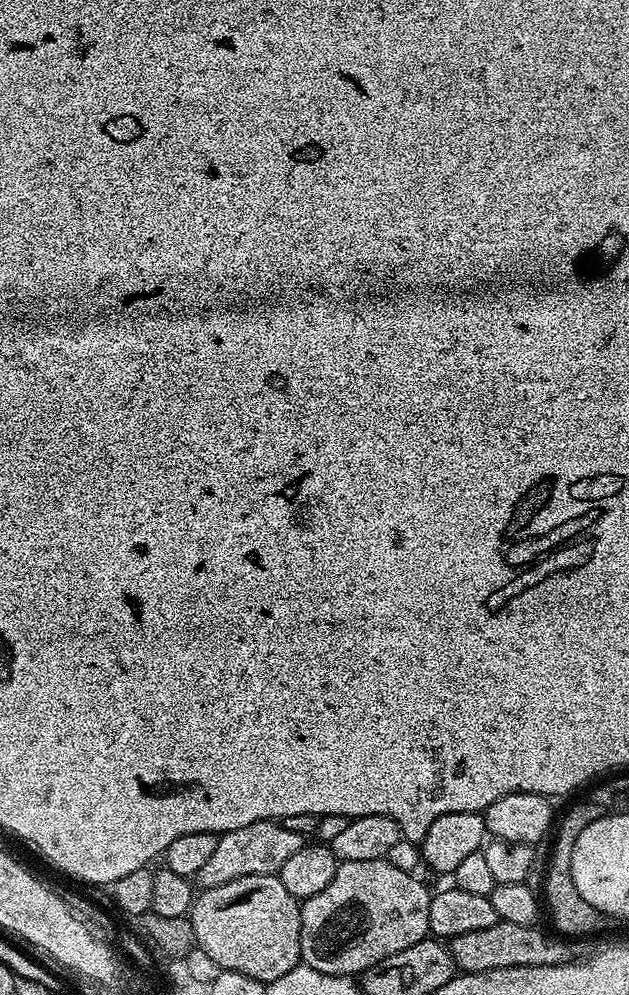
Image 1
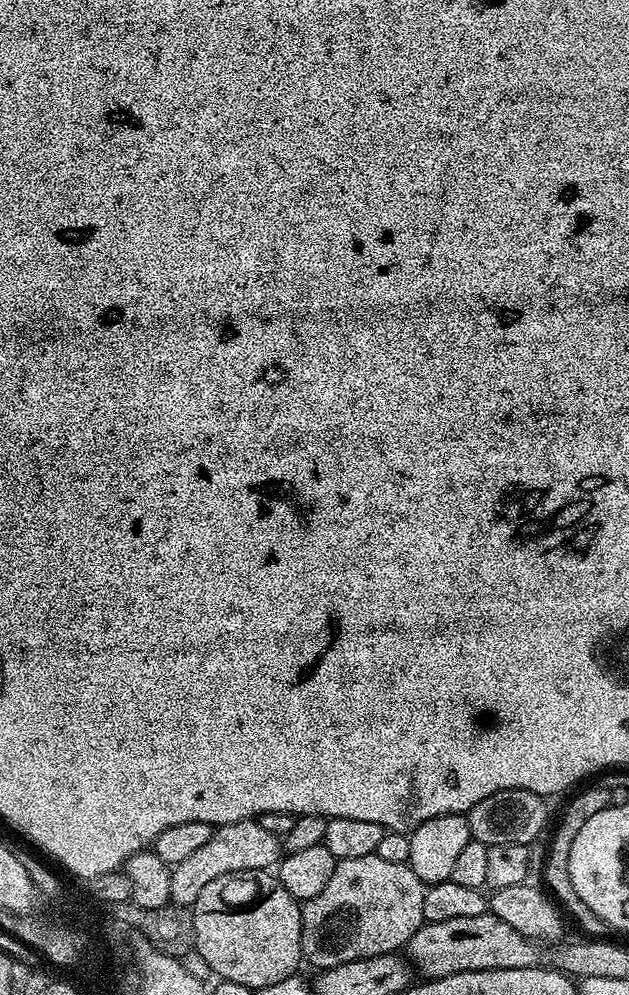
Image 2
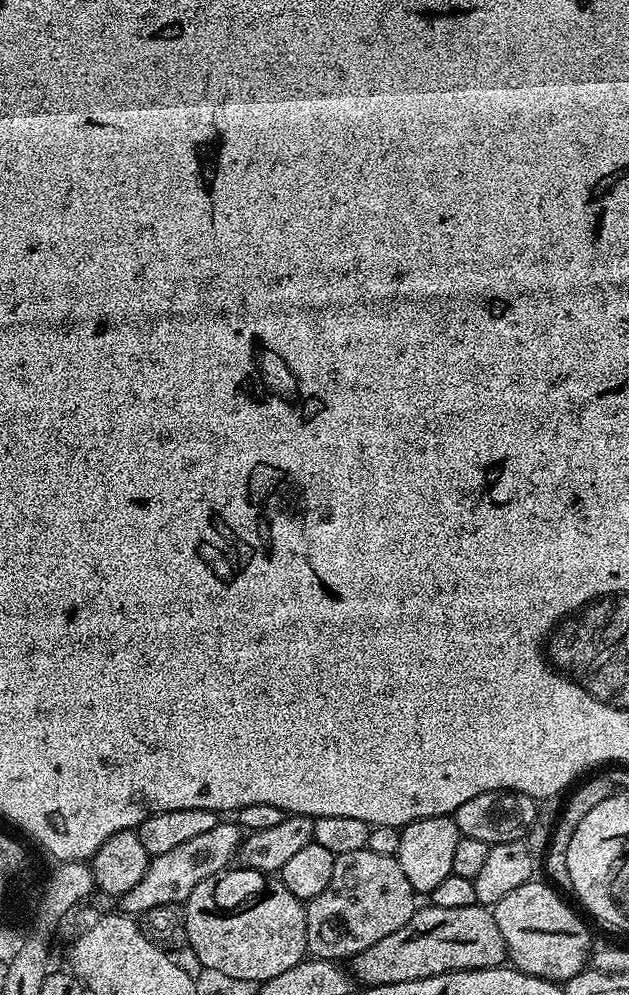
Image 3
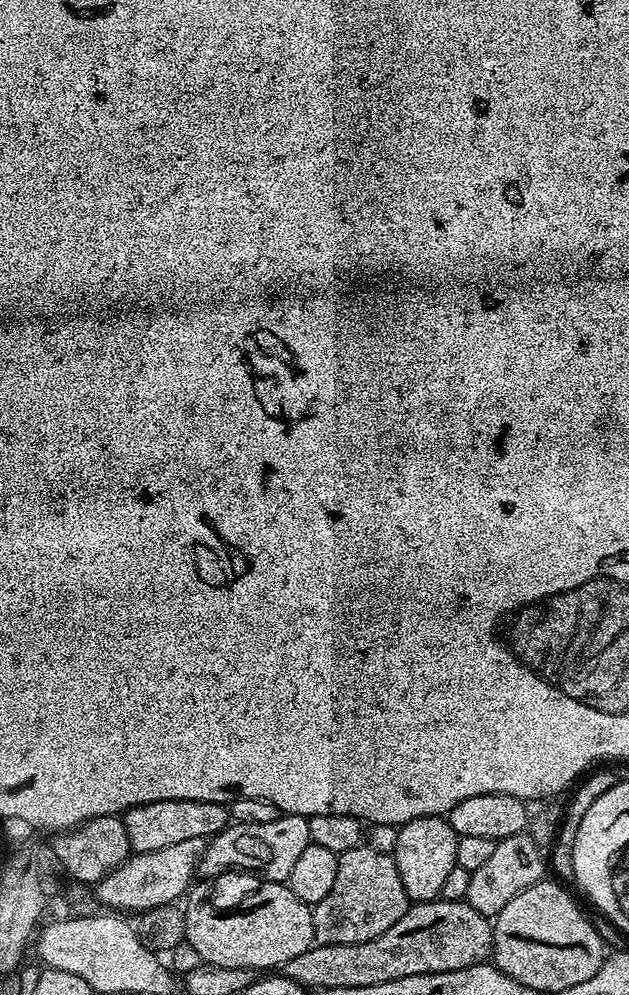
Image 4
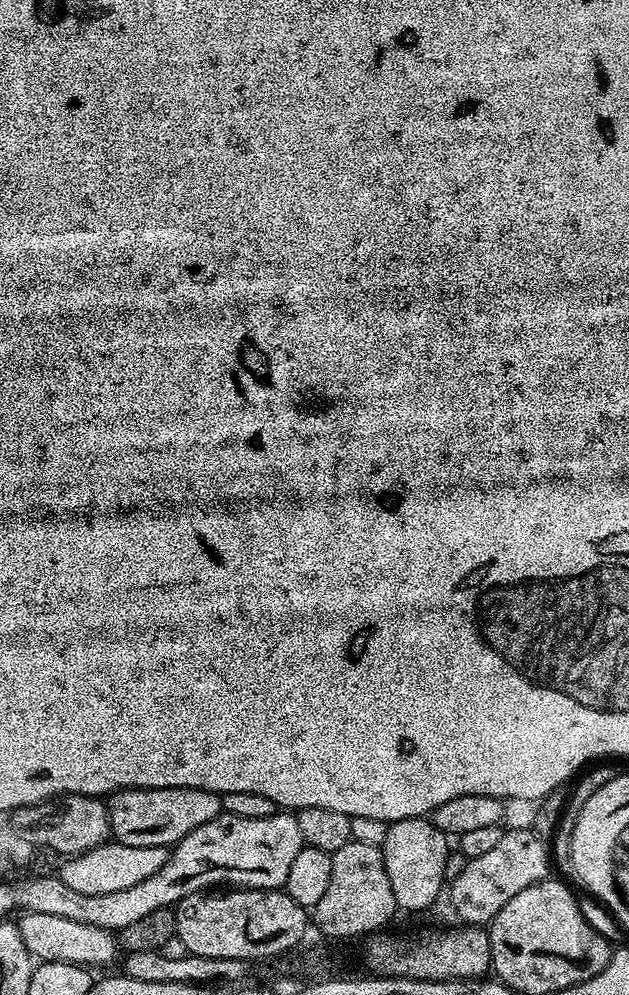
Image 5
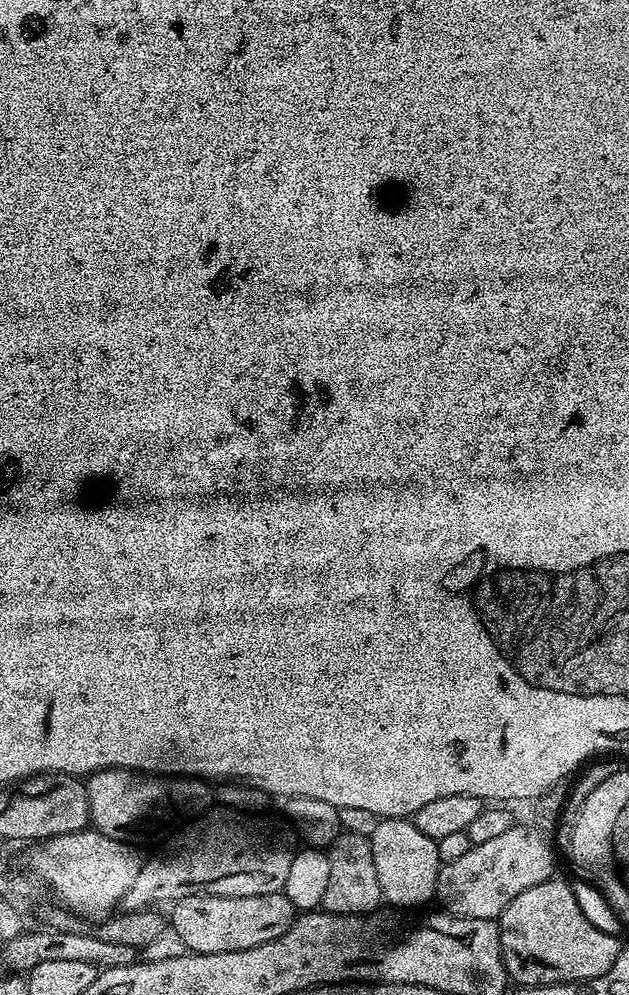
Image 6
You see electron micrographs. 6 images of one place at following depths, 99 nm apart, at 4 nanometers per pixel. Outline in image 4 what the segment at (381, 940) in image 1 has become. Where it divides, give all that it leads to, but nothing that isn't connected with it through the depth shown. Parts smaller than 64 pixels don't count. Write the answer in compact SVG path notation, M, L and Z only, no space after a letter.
M367 846L351 848L338 855L338 874L330 894L312 908L315 943L370 942L378 938L378 934L386 934L386 930L390 930L390 926L394 926L409 907L410 901L398 874L395 855Z

